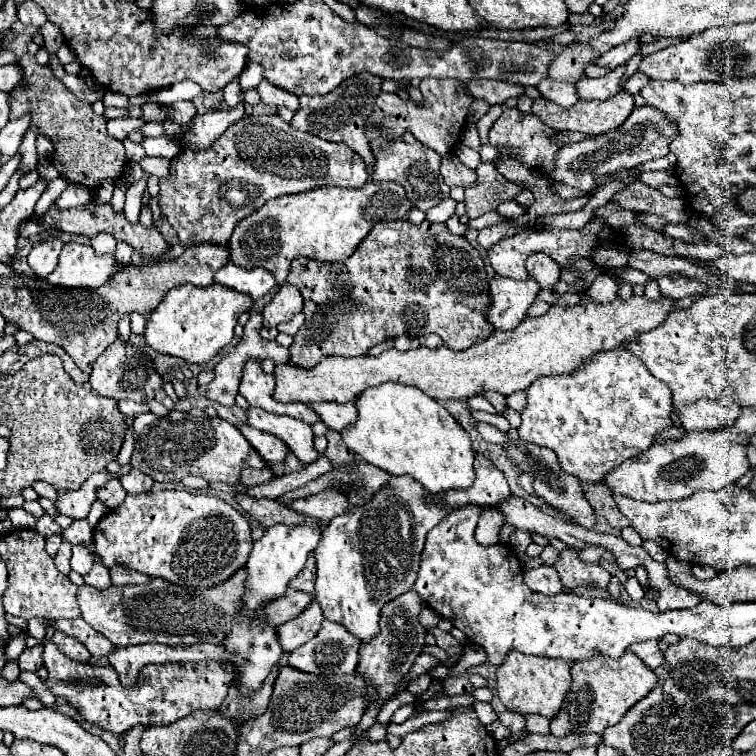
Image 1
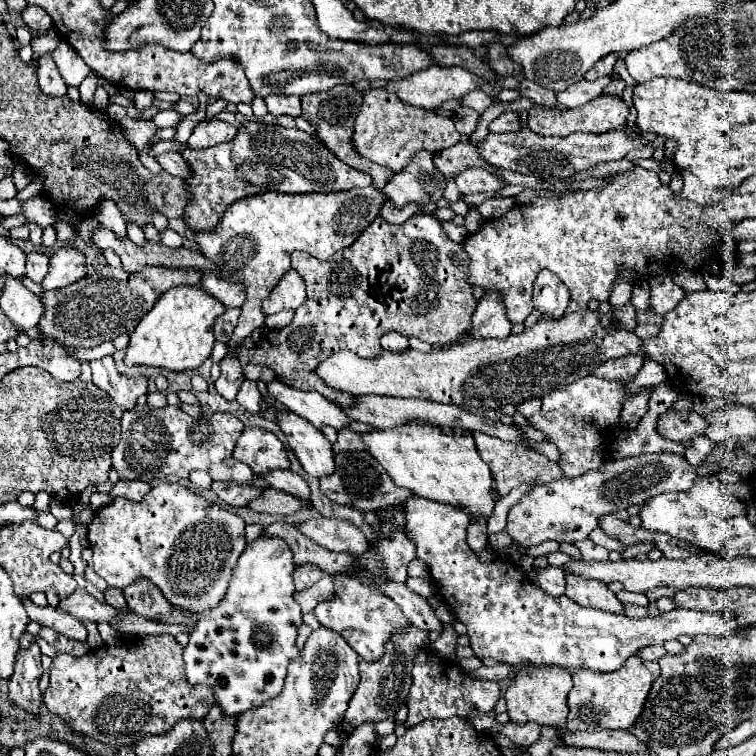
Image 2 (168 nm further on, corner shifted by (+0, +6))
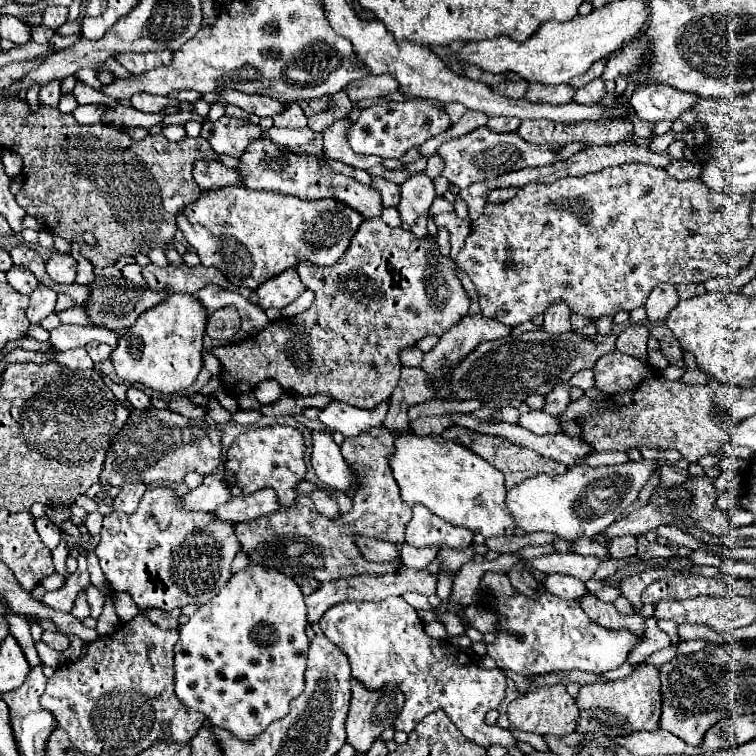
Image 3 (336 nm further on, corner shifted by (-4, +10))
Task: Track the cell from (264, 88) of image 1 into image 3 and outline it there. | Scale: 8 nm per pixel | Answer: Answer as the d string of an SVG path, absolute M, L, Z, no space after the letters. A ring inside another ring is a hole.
M292 101L292 105L288 105L288 109L274 119L274 127L306 127L306 115L300 105Z

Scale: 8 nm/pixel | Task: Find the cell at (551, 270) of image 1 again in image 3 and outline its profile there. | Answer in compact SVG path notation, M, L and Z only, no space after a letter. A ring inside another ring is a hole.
M556 301L556 305L550 305L544 313L544 329L548 333L568 333L572 329L568 305L564 305L562 301Z

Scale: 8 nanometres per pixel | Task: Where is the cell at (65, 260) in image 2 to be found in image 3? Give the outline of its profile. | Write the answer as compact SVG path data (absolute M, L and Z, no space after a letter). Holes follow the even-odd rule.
M54 253L46 261L46 273L56 283L72 283L76 279L76 267L78 267L78 261L66 253Z

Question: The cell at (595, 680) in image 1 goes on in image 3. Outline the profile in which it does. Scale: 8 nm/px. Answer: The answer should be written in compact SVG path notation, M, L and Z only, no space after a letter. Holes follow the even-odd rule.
M634 665L634 671L618 681L604 681L584 685L576 697L580 719L578 733L592 733L592 727L600 727L602 735L628 735L632 731L656 731L660 719L660 679L654 665Z

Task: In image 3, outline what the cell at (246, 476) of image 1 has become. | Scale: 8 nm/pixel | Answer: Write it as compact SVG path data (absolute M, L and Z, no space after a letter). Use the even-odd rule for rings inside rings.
M318 489L312 491L312 493L310 493L310 499L312 499L314 507L318 509L318 513L322 513L322 515L326 515L326 517L330 517L330 519L340 517L338 505L336 505L324 491L318 491Z

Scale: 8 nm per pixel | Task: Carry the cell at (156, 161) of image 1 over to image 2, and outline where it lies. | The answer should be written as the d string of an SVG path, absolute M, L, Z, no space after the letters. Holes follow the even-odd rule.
M180 153L158 155L158 163L160 163L160 167L164 167L174 177L180 177L180 179L192 177L192 169L188 167L188 161L184 161L184 157Z

